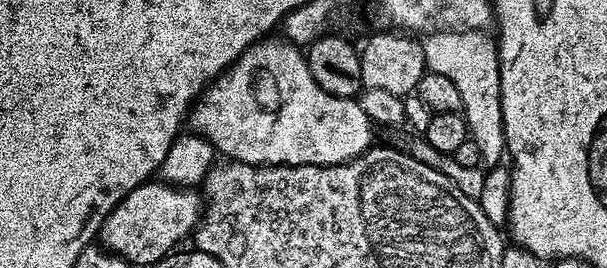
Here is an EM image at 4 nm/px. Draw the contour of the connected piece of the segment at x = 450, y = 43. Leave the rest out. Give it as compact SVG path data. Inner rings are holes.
M486 30L477 31L433 31L422 40L425 61L428 72L441 73L444 77L449 77L453 85L461 93L463 102L462 110L468 116L499 114L499 94L501 93L501 79L499 78L499 49L494 38L487 36Z

